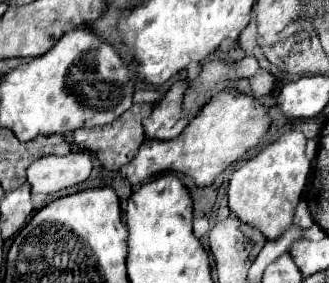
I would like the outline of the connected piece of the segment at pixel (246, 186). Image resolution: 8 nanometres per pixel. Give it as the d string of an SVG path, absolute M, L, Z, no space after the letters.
M287 131L275 143L261 149L253 159L241 163L229 181L229 209L243 223L257 227L265 239L277 239L285 227L293 225L293 209L301 201L307 183L311 161L305 157L305 135L301 131Z

